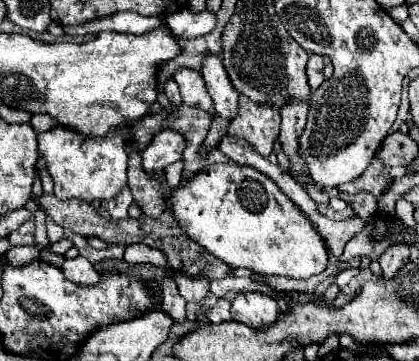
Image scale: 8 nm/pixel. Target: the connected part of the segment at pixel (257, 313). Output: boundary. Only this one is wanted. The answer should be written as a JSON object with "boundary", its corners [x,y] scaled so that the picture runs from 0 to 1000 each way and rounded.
{"boundary":[[[573,809],[554,831],[549,870],[563,892],[625,909],[625,903],[644,903],[659,886],[663,842],[649,820],[621,809]]]}

